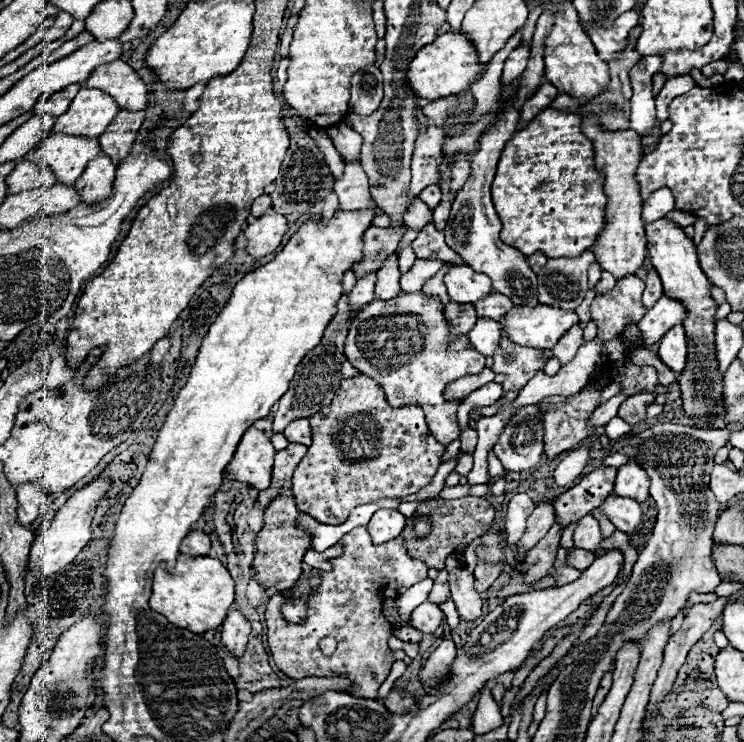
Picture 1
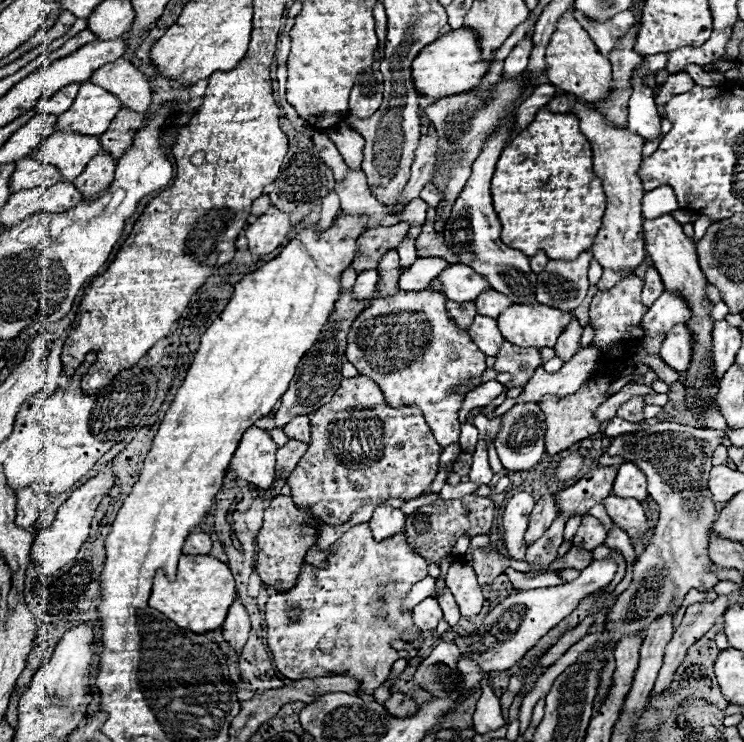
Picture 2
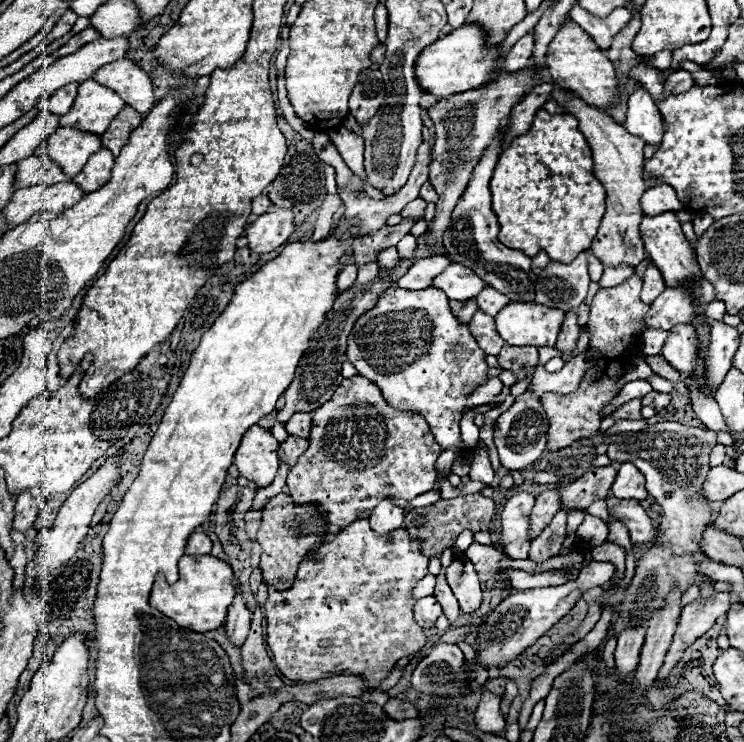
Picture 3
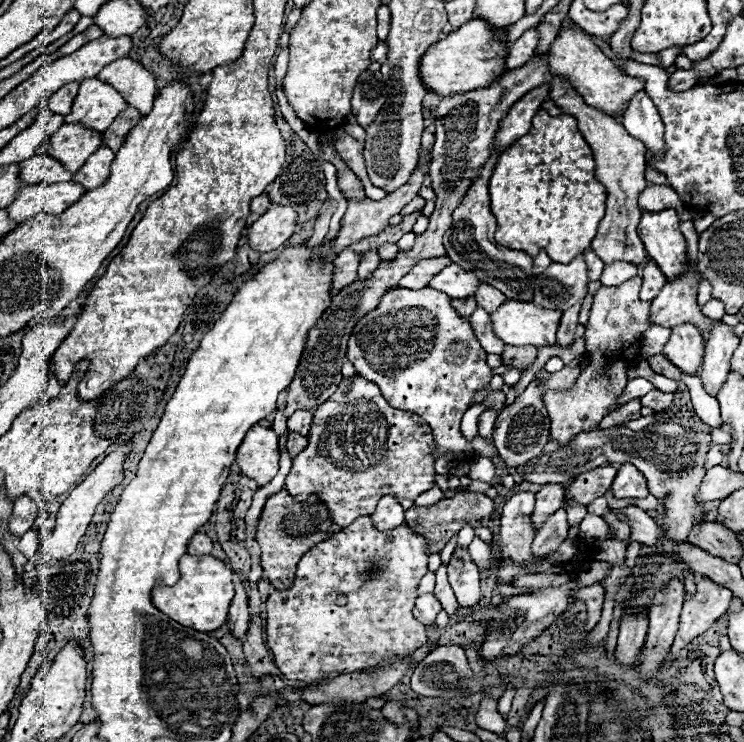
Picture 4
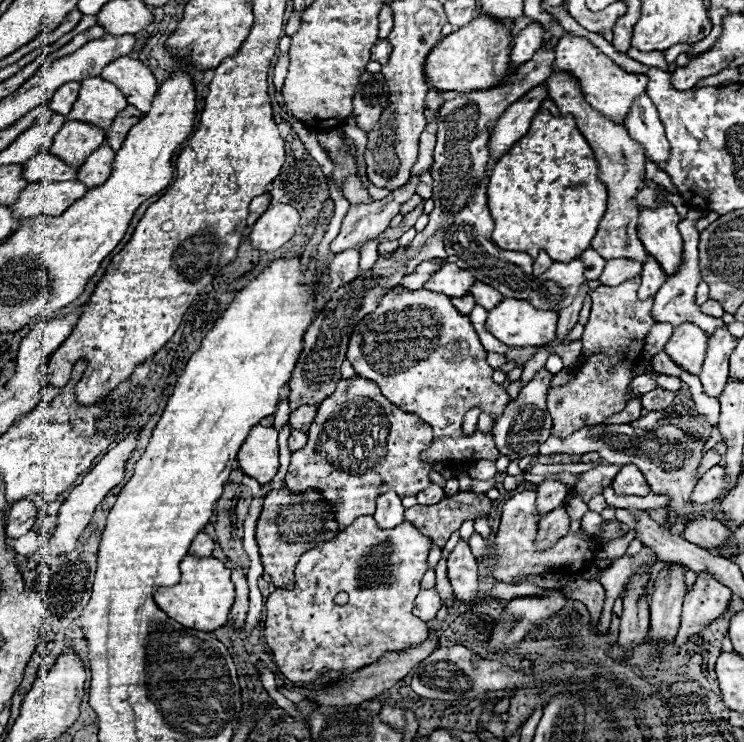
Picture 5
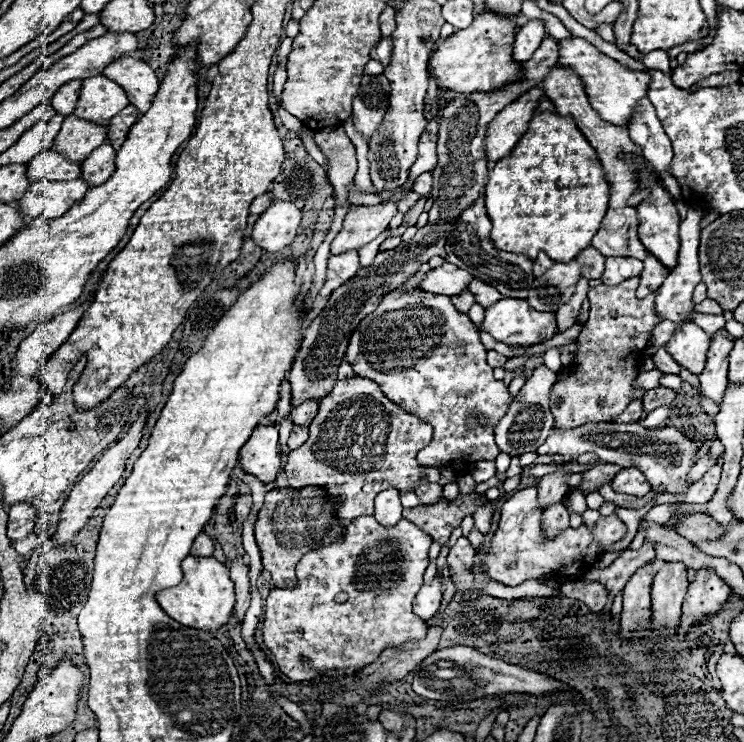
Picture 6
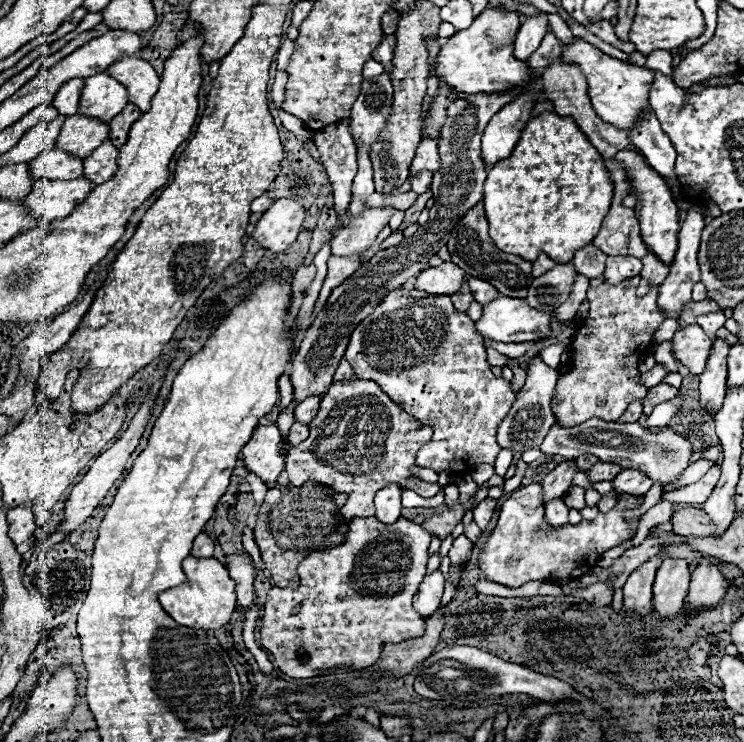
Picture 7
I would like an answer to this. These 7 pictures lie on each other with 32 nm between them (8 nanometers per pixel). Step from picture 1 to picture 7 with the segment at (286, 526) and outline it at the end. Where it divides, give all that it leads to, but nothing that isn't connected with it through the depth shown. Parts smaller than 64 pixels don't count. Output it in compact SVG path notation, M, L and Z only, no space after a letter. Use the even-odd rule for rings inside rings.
M308 482L302 486L274 486L266 492L264 504L260 506L258 512L258 520L256 520L256 528L254 528L254 540L260 546L262 552L262 560L264 560L264 568L270 572L274 586L278 588L298 588L300 578L296 576L296 568L300 564L300 560L304 556L308 556L308 552L320 552L324 548L332 548L334 544L342 544L346 540L348 530L344 530L348 524L346 520L340 516L340 510L334 502L334 492L322 484L316 482Z

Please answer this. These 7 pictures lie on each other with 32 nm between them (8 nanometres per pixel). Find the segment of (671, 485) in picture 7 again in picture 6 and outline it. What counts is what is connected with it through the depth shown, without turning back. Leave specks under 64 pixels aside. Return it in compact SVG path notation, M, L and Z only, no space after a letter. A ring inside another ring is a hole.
M702 456L692 468L690 468L690 472L688 472L688 476L686 476L686 480L688 482L696 482L696 480L700 480L700 476L704 476L704 472L708 472L708 468L712 466L712 464L716 464L718 460L716 458L708 458L708 456Z

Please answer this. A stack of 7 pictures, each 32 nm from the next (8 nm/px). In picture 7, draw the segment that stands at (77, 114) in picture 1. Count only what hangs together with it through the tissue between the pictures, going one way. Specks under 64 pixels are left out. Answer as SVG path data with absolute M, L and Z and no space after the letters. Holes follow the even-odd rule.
M100 72L84 80L78 114L108 122L112 120L112 116L116 116L116 112L124 108L124 104L128 104L124 84L116 82L116 78L108 76L106 72Z

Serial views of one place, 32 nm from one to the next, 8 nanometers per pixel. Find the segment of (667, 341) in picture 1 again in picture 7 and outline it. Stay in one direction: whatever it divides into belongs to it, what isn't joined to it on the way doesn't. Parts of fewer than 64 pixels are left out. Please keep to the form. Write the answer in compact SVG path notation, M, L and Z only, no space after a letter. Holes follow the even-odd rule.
M692 324L692 326L686 326L684 330L678 330L672 338L674 356L692 374L704 372L706 360L710 356L710 348L712 348L712 338L706 336L698 324Z

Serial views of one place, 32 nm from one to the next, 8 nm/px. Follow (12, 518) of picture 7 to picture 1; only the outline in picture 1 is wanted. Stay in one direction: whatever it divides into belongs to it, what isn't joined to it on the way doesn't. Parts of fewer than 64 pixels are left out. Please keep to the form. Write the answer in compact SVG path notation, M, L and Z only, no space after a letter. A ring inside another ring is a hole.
M22 484L16 488L18 494L18 522L22 526L30 526L40 514L40 502L46 494L36 484Z

